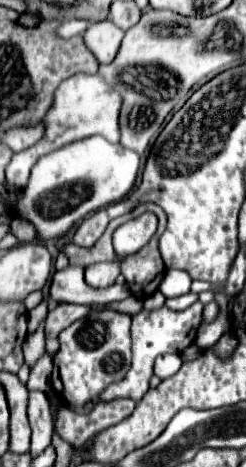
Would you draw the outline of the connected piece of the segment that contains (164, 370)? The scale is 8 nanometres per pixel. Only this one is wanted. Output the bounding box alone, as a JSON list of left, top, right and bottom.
[154,355,182,379]

